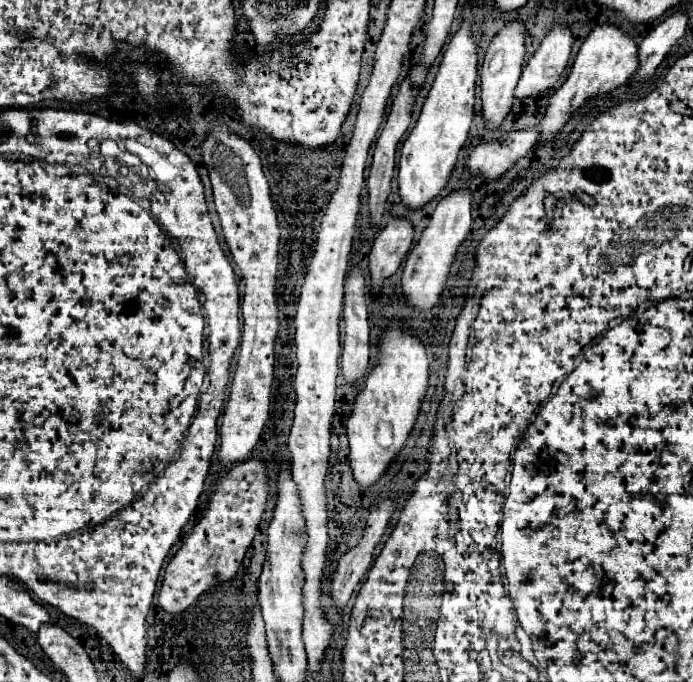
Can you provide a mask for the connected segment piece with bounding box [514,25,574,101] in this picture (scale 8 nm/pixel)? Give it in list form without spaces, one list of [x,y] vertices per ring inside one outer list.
[[[554,27],[524,67],[514,97],[524,101],[528,97],[538,97],[540,93],[552,89],[568,65],[572,41],[574,39],[568,27]]]

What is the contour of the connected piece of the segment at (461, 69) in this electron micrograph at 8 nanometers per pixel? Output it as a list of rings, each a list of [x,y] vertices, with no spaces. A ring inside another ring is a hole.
[[[464,9],[464,23],[448,43],[436,79],[428,93],[428,99],[424,101],[422,113],[402,145],[400,165],[398,165],[398,191],[400,191],[400,201],[408,209],[422,209],[448,185],[458,153],[468,139],[470,123],[474,117],[474,91],[478,77],[476,45],[470,35],[472,23],[474,23],[474,11]]]

